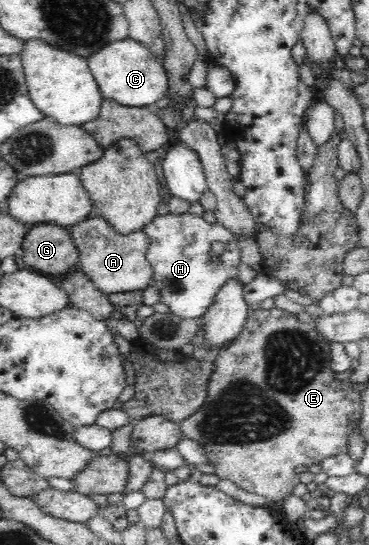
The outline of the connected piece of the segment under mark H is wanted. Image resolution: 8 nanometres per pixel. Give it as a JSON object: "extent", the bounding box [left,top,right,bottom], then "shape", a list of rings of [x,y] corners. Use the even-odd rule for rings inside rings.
{"extent":[142,212,241,320],"shape":[[[188,212],[157,216],[142,230],[148,235],[148,263],[152,264],[154,285],[160,287],[162,303],[166,303],[178,317],[193,320],[202,318],[214,303],[216,294],[228,280],[236,279],[238,275],[241,251],[234,234],[222,225],[212,225],[202,216]],[[214,241],[222,241],[225,245],[219,257],[221,264],[210,262],[210,249]]]}

